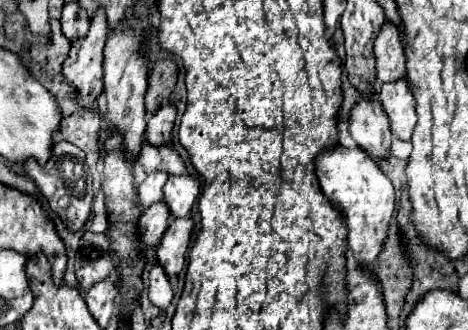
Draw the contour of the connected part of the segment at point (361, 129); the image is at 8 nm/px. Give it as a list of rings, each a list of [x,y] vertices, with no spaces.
[[[378,94],[362,96],[350,112],[350,134],[358,146],[370,152],[372,158],[384,158],[390,150],[390,124],[382,110]]]

